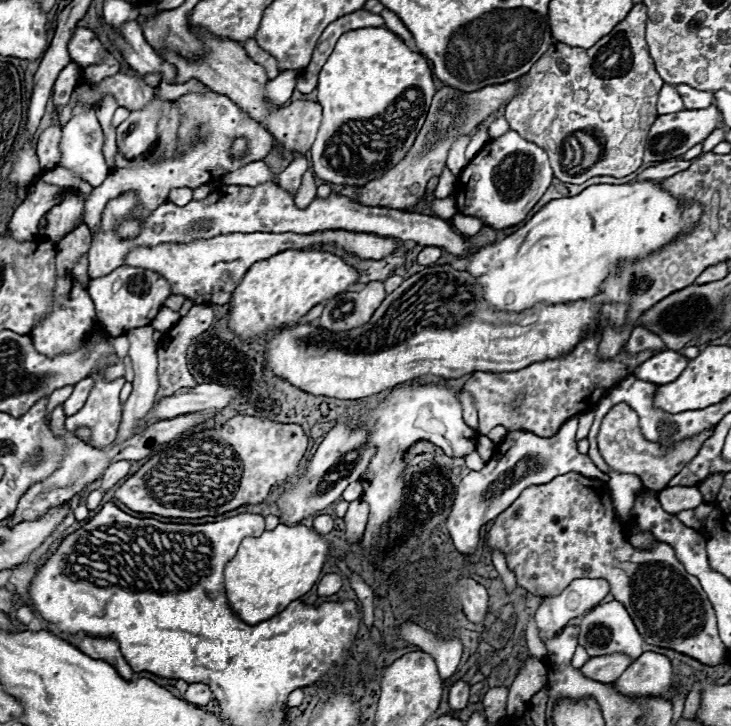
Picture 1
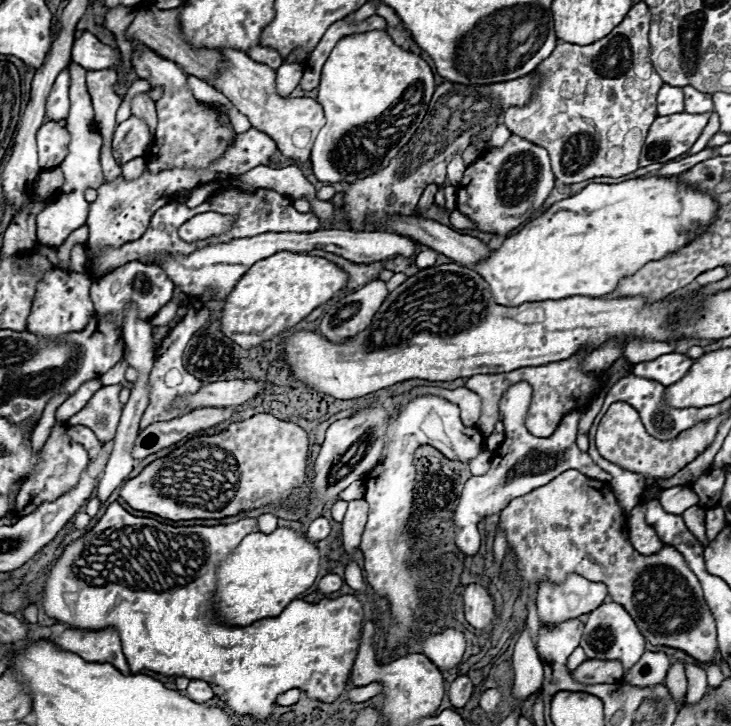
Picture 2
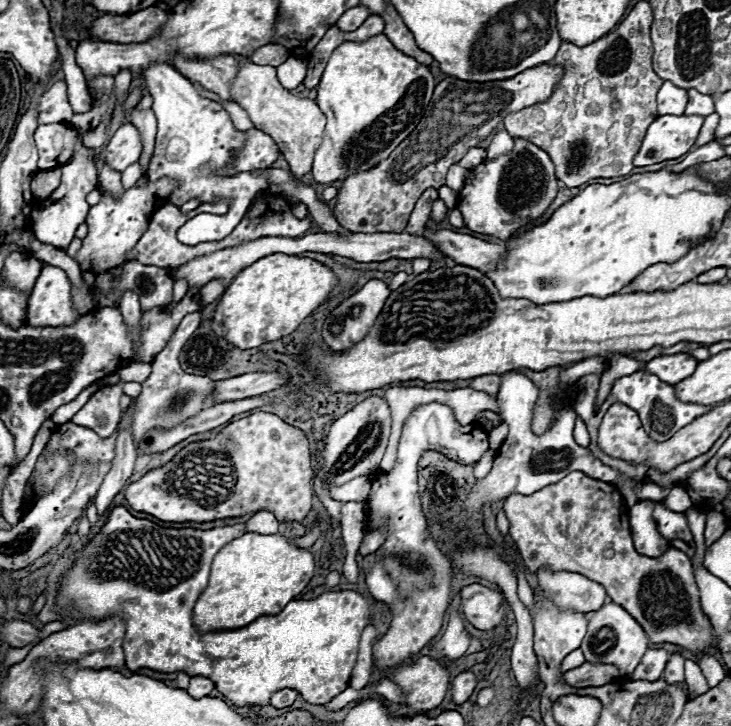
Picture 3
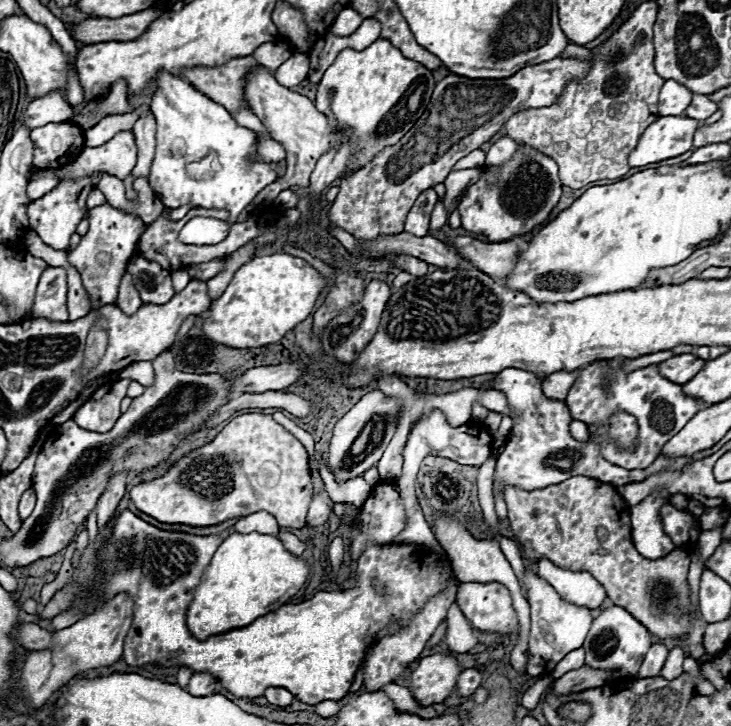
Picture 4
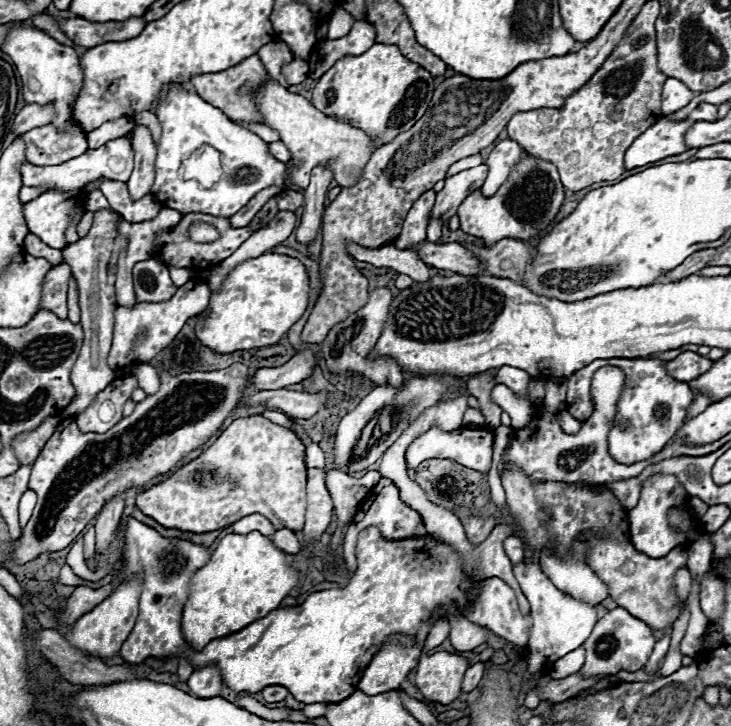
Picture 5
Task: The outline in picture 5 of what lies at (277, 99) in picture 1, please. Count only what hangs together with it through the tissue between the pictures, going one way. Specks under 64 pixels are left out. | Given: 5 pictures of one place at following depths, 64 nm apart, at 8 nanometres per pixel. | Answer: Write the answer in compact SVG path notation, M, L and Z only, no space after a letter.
M292 60L284 68L284 76L286 76L288 84L300 84L308 76L308 62L304 62L304 60Z

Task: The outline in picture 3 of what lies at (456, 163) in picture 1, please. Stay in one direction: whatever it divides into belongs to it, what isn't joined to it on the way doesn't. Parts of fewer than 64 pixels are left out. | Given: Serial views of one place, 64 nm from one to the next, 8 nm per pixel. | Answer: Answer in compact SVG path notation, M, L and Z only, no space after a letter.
M458 164L450 166L448 178L446 178L446 186L450 186L454 192L460 192L460 188L464 188L464 180L468 180L468 170L460 168Z

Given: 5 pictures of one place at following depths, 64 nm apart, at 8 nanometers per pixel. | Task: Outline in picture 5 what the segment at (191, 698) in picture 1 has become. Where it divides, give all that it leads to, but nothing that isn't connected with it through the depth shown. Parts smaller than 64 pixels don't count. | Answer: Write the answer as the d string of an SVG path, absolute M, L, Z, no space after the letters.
M206 664L202 668L196 668L186 684L192 690L192 694L196 694L200 698L220 696L220 690L224 688L224 680L220 676L220 670L214 664Z

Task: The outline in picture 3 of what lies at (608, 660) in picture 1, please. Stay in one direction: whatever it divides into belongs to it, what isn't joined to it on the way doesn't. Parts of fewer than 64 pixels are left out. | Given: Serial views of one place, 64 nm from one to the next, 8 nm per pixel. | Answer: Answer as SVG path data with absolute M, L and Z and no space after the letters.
M584 662L582 666L568 670L564 674L564 682L574 688L586 688L586 686L600 686L600 684L610 684L618 678L618 668L616 666L604 666L604 664L590 664Z

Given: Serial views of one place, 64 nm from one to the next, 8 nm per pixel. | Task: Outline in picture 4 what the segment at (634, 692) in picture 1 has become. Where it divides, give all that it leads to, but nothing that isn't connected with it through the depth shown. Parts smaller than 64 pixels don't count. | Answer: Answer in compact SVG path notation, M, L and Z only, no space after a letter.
M654 644L650 648L650 652L646 654L646 658L642 662L642 668L638 670L636 678L654 678L654 676L658 676L662 666L664 666L666 656L668 656L668 648L664 644Z

